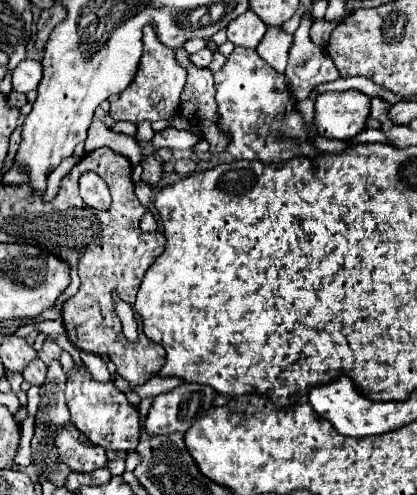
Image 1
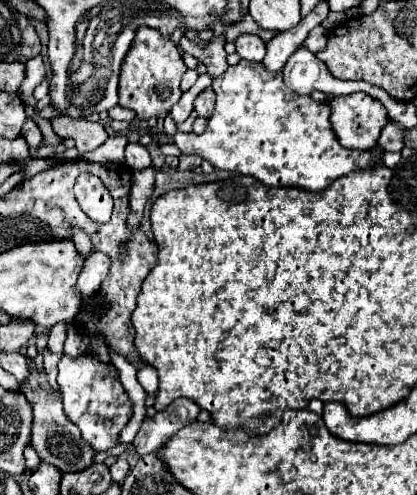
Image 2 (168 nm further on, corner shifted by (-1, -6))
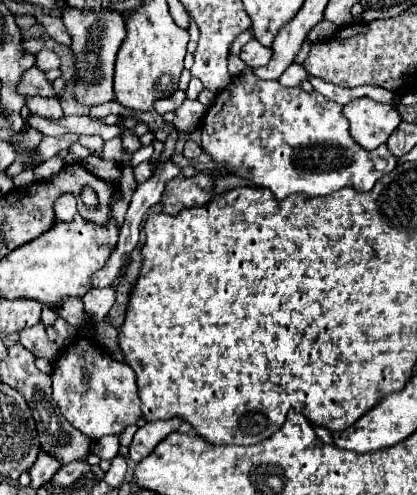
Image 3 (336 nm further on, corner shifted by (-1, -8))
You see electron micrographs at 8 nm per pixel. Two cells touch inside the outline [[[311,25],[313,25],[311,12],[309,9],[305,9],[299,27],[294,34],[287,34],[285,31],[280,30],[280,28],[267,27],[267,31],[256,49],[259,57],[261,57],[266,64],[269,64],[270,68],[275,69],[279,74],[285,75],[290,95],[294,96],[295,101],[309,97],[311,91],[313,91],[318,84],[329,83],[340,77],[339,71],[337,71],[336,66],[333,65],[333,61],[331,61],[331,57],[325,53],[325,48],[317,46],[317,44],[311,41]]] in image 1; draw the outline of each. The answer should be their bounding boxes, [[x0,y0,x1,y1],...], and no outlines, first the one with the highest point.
[[285,10,340,101],[256,27,293,74]]

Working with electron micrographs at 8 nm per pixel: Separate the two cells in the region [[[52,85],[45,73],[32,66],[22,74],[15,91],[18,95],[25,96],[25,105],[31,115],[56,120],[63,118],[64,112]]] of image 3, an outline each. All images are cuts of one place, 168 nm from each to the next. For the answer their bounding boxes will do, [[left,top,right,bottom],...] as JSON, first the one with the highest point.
[[15,66,55,97],[25,96,64,120]]

